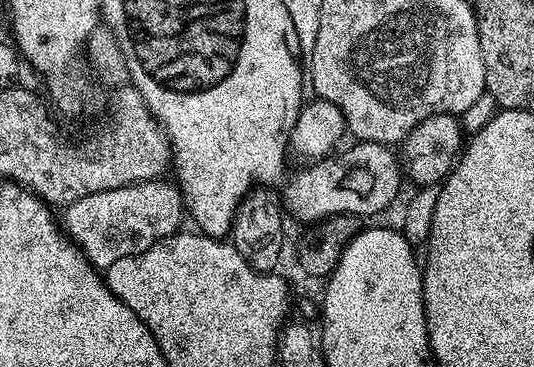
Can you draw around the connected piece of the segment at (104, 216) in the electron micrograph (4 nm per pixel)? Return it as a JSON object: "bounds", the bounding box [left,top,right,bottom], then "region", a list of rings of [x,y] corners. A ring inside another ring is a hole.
{"bounds":[61,178,185,270],"region":[[[160,178],[157,180],[142,180],[140,184],[130,184],[129,186],[121,186],[120,188],[106,188],[101,190],[97,194],[85,194],[85,198],[77,198],[77,202],[67,205],[61,212],[61,227],[64,232],[70,236],[72,242],[83,251],[83,255],[86,256],[87,261],[94,264],[96,269],[106,270],[109,266],[113,266],[113,262],[117,262],[117,258],[129,258],[129,254],[141,254],[145,250],[149,250],[149,246],[153,246],[158,240],[164,240],[166,236],[171,236],[175,232],[180,231],[181,225],[179,224],[185,220],[185,205],[183,202],[182,191],[174,183],[168,182],[166,179]]]}

